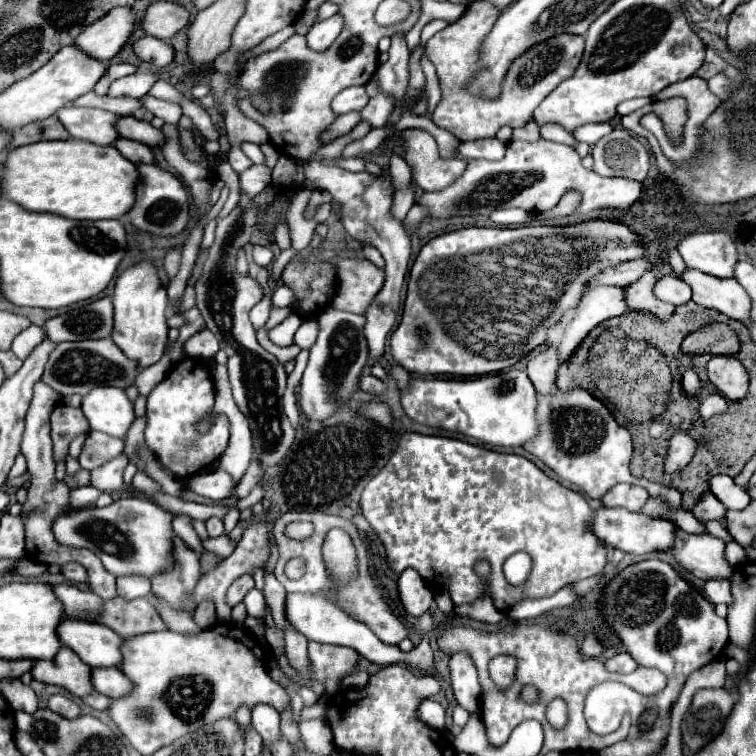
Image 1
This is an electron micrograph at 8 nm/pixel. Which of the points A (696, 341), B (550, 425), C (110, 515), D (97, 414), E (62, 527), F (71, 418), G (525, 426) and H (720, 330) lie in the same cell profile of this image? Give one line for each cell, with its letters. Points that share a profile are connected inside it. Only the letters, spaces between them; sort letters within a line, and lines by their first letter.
A H
B
C E
D
F
G

